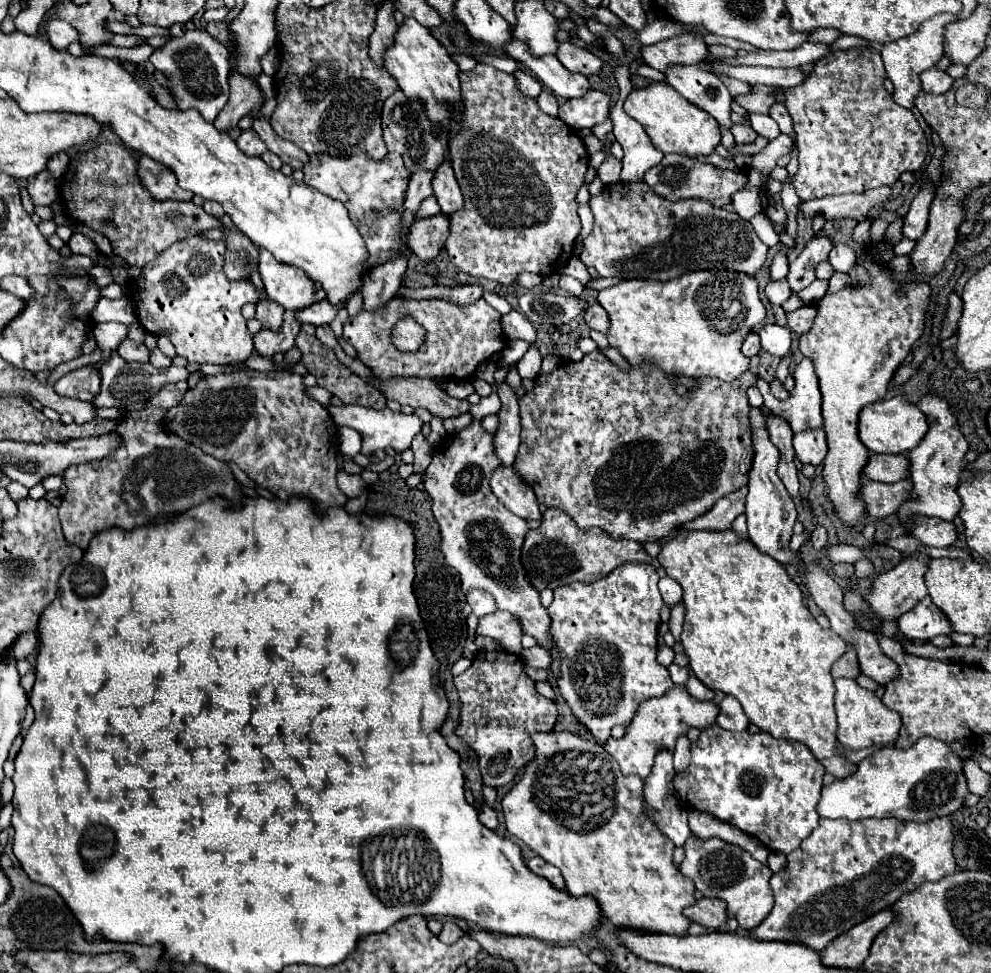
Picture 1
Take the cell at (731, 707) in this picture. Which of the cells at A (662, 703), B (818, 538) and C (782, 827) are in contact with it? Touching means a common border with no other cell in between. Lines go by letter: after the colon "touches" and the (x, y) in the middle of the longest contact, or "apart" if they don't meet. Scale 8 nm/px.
A: touches (718, 712)
B: apart
C: touches (730, 730)

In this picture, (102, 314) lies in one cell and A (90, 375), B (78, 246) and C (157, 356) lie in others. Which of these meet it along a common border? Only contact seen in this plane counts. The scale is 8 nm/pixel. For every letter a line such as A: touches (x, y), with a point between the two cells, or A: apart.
A: apart
B: apart
C: apart

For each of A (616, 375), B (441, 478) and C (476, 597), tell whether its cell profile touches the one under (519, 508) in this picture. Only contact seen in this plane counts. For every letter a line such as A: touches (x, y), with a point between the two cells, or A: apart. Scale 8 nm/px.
A: touches (527, 482)
B: touches (500, 500)
C: apart

